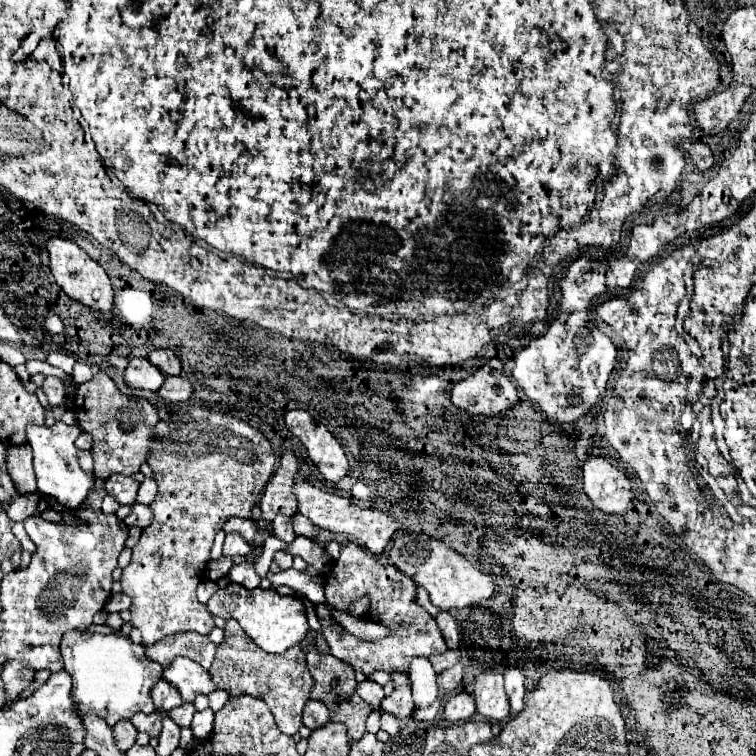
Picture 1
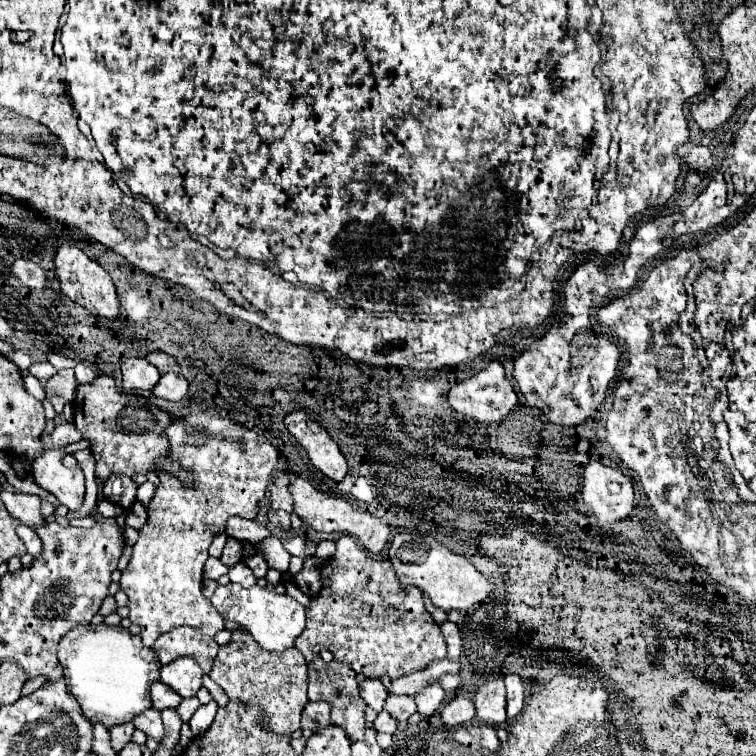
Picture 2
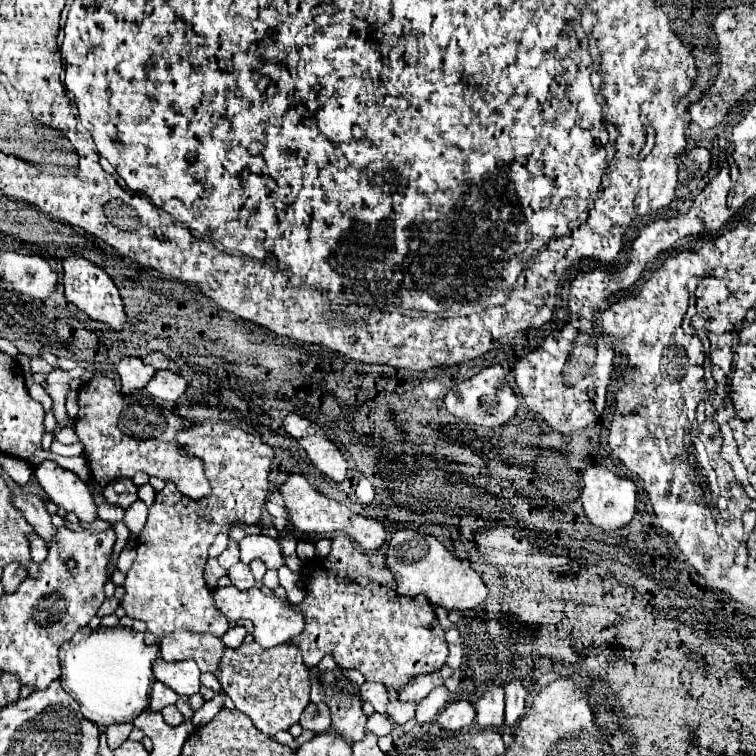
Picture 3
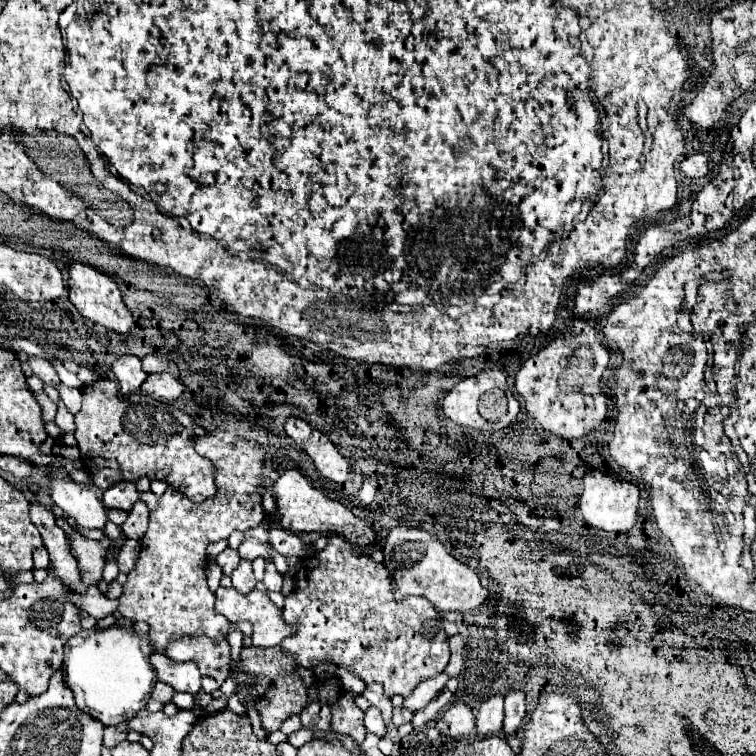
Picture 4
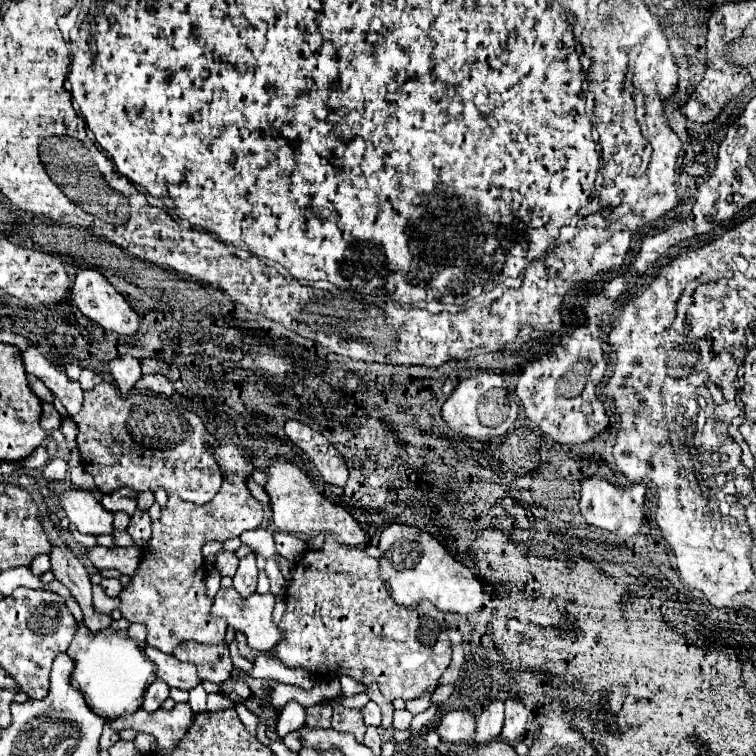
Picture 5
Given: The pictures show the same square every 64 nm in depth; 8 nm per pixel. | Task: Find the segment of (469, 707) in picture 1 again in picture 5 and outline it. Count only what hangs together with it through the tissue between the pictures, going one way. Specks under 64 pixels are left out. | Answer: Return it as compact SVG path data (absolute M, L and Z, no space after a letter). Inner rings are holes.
M452 710L440 720L440 724L436 726L436 732L440 734L442 740L450 744L458 744L458 742L472 740L474 728L476 728L476 720L472 714L464 710Z

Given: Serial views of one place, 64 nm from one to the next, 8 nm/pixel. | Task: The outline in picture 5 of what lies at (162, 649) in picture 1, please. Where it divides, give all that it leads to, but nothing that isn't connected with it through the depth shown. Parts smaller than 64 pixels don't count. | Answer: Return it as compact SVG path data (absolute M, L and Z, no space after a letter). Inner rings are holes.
M186 642L174 648L174 658L180 662L192 662L198 668L202 680L210 680L214 684L222 684L230 678L234 664L230 660L228 646L222 644L194 644Z

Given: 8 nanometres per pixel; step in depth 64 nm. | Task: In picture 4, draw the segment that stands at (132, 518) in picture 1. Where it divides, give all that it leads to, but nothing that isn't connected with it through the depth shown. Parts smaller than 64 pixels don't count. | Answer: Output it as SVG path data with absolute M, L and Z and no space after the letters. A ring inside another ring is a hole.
M138 500L134 504L134 508L128 512L128 520L122 524L122 530L128 538L134 538L134 540L140 540L148 528L148 506Z

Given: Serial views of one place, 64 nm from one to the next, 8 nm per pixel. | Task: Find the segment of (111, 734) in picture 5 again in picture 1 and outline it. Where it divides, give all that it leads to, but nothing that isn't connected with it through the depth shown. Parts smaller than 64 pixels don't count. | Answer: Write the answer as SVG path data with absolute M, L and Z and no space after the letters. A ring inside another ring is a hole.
M122 720L114 726L114 736L116 736L116 744L120 750L128 750L130 746L134 746L136 742L136 736L138 736L138 730L134 728L134 724L130 720Z

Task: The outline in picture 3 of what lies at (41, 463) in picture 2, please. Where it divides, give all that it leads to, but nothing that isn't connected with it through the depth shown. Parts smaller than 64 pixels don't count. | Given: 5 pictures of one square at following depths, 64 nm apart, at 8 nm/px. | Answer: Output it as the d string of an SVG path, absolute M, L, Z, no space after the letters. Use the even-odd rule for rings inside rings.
M66 424L66 426L62 426L60 430L56 430L56 432L54 432L54 440L64 442L64 444L70 444L70 442L76 442L76 440L78 440L78 436L76 436L76 432L74 432L72 424ZM44 460L34 470L38 484L46 490L52 502L66 512L74 510L80 522L96 520L96 504L90 496L86 482L82 482L74 472L60 468L54 460Z

